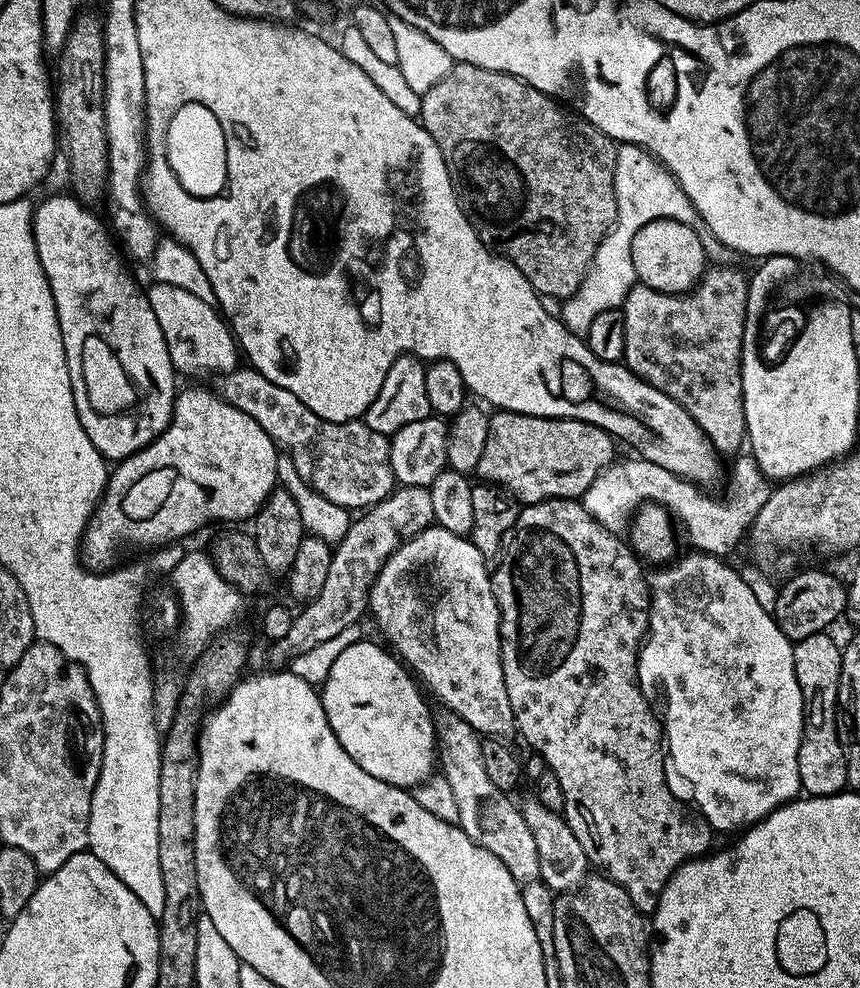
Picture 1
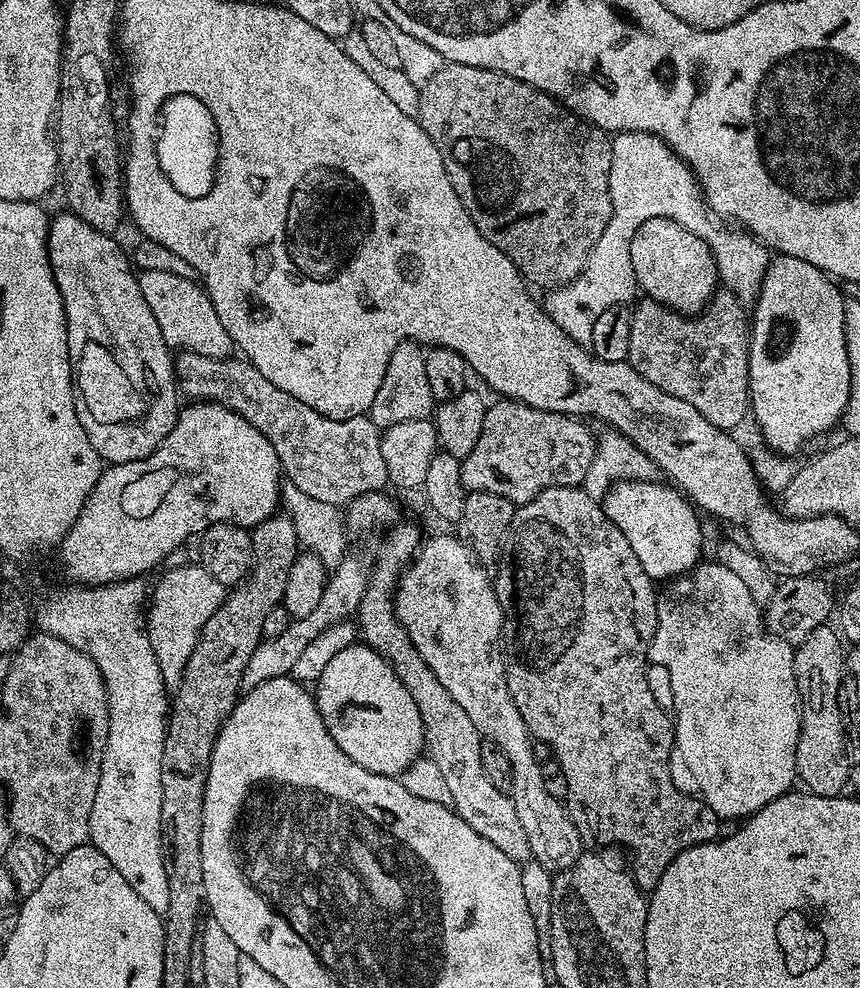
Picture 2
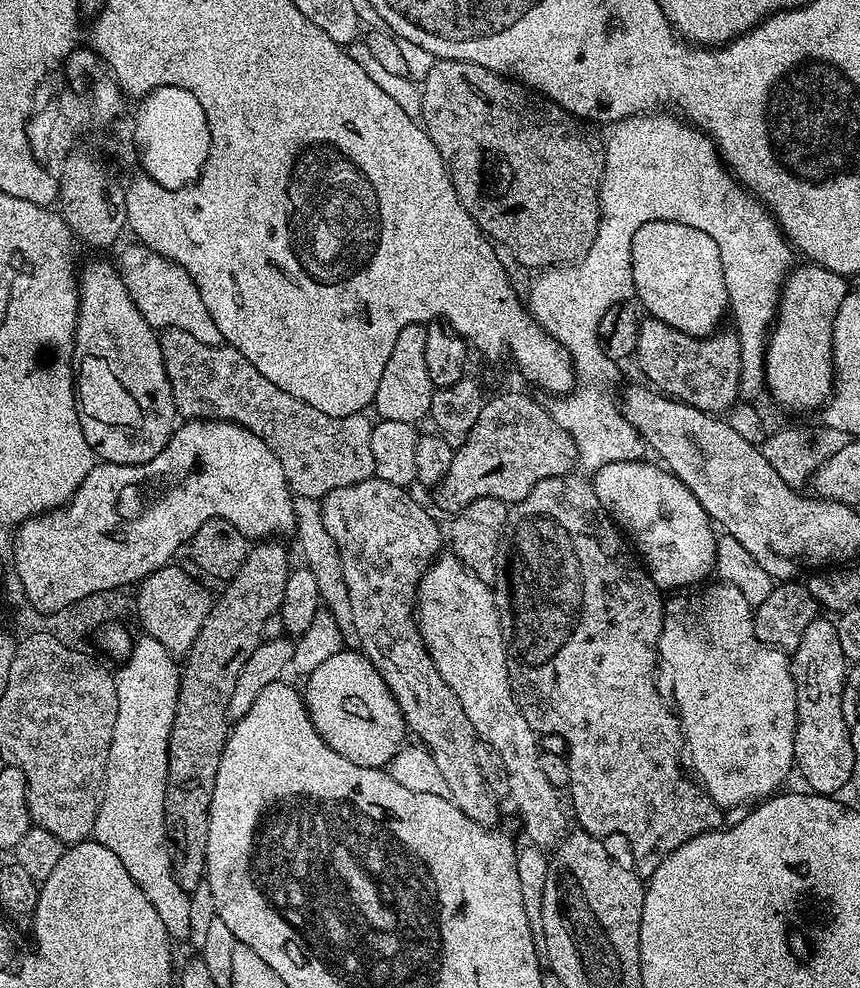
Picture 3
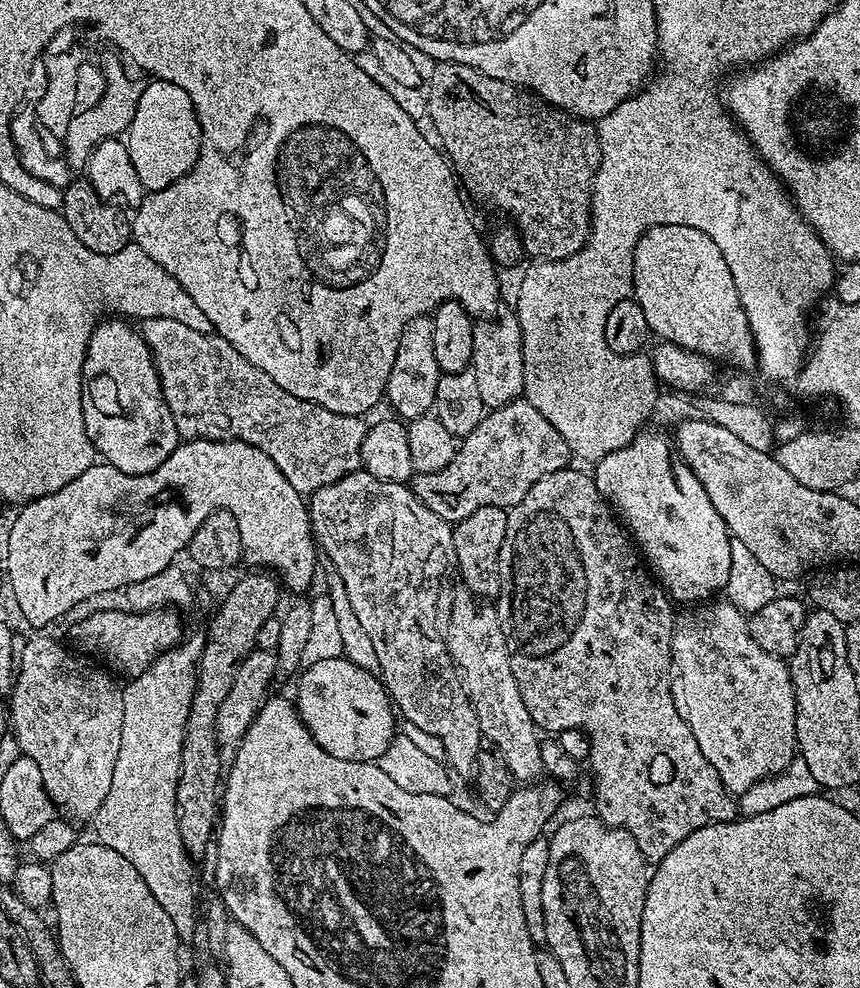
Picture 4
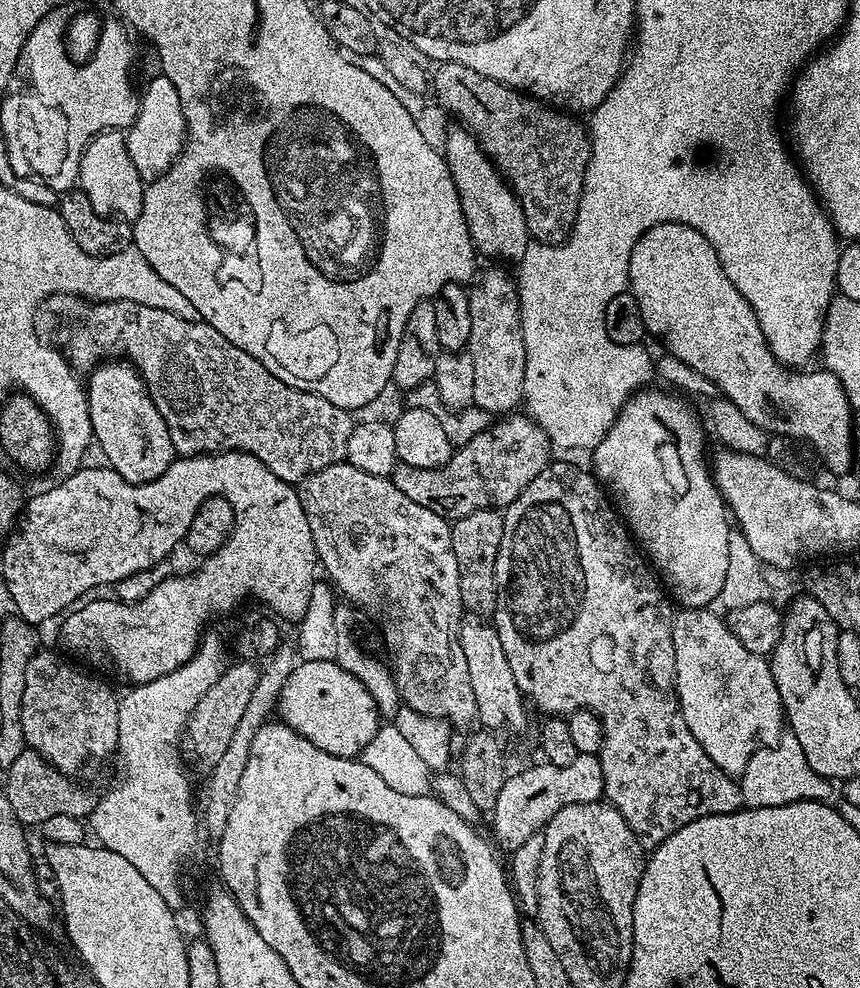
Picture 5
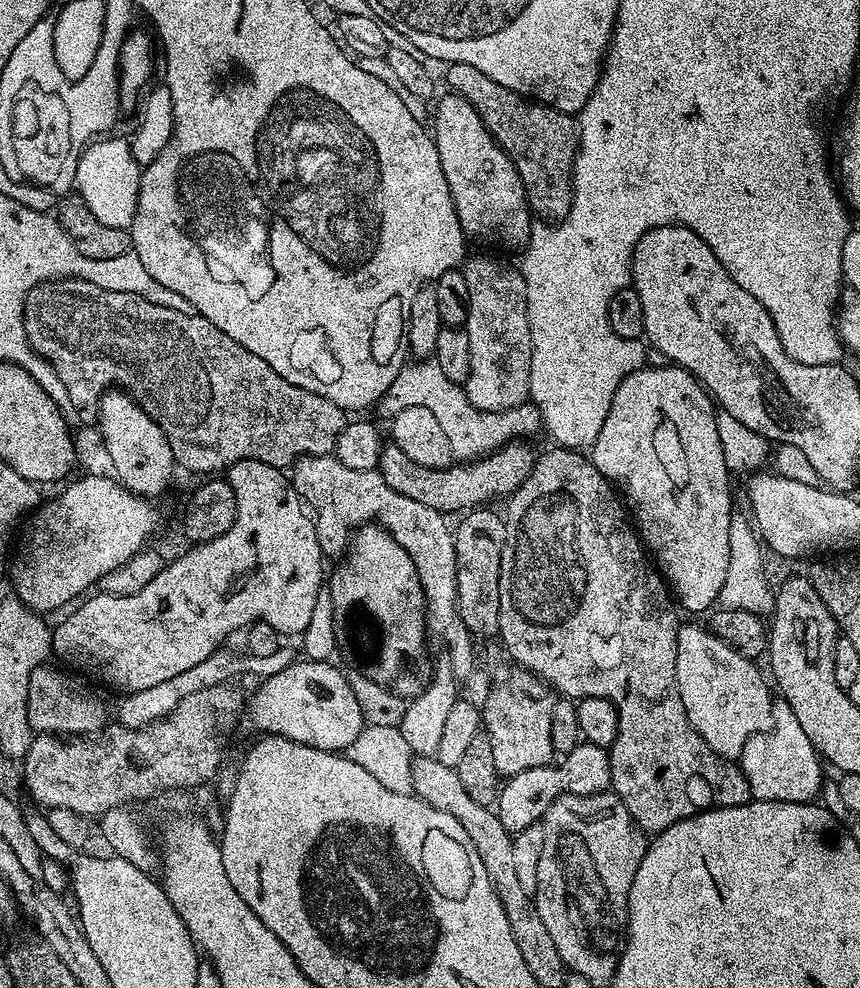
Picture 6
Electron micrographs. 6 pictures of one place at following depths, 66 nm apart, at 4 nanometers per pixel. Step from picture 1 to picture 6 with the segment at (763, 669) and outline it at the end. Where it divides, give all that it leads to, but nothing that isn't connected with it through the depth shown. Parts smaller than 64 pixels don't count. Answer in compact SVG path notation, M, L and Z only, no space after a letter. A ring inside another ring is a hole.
M681 623L676 655L676 689L694 730L698 730L710 750L728 760L740 757L747 739L766 729L771 722L774 692L756 664L759 663L755 659L744 656L718 638L711 627Z

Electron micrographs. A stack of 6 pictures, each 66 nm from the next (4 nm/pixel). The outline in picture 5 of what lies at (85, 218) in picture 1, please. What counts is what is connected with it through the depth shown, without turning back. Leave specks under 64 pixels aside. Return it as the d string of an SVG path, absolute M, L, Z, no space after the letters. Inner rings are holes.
M104 362L87 377L86 395L95 443L110 467L126 482L145 484L172 465L174 449L170 430L148 397L144 379L127 362Z

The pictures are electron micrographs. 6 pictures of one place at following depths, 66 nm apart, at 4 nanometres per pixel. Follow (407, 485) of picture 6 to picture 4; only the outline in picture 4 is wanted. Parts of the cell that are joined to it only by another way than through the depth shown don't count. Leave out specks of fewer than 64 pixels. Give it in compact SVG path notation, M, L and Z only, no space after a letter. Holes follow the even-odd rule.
M523 398L511 400L501 408L493 408L485 415L469 436L459 441L454 458L442 470L416 472L410 481L412 492L438 518L455 525L462 518L470 518L482 506L513 508L546 474L569 467L570 453L566 438L530 406Z

